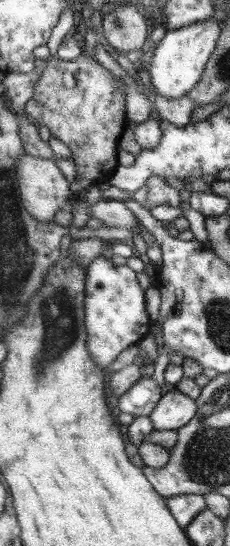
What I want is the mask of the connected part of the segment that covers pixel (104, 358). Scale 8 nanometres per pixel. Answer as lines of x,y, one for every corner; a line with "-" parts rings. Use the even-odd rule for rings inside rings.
103,256
95,257
84,274
83,324
86,334
86,349
90,359
100,368
111,367
120,352
135,346
151,332
151,320
145,312
144,290
138,285
136,273
127,265
117,265

